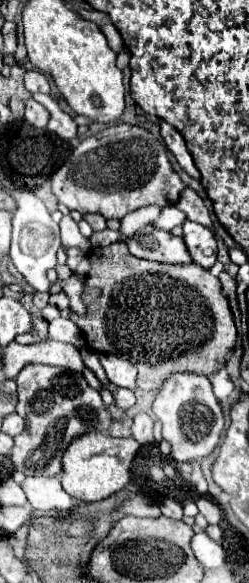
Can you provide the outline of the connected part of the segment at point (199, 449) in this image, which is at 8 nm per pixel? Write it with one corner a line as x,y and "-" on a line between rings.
192,372
170,374
160,386
152,410
156,418
162,422
162,436
172,446
170,456
176,462
204,458
216,448
224,428
224,416
220,402
216,400
206,376

